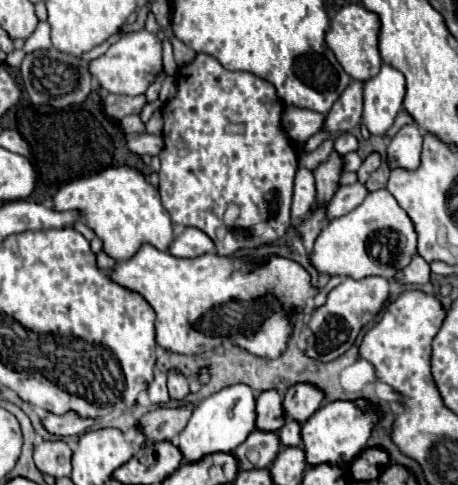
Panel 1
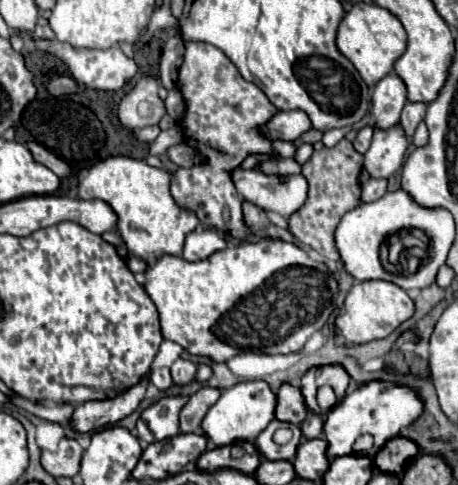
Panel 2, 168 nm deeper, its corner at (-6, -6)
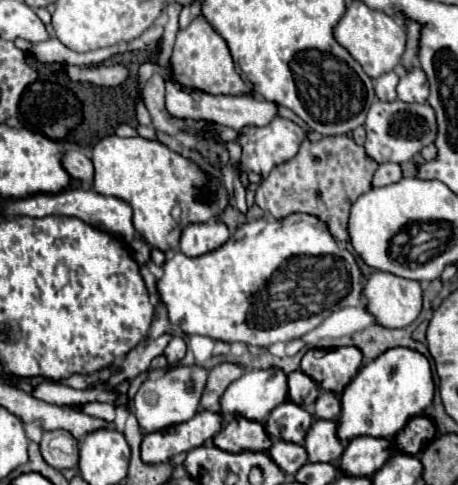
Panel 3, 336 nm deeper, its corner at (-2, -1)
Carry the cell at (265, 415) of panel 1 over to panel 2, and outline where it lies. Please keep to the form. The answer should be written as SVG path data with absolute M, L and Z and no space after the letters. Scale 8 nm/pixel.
M284 383L276 393L276 419L292 425L300 425L306 417L306 403L298 387Z

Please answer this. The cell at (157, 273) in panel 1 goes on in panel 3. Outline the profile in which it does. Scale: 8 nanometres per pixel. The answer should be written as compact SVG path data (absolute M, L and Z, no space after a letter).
M290 214L282 220L266 220L266 218L258 218L258 220L252 220L252 222L246 222L242 228L238 228L230 240L220 246L218 250L214 252L208 252L204 256L196 256L196 258L190 258L190 256L184 256L182 252L174 254L170 260L166 260L164 264L164 276L160 278L158 282L158 294L162 298L162 302L166 304L168 308L168 318L172 324L180 326L186 334L202 334L202 336L210 336L210 338L216 338L216 340L224 340L224 342L244 342L244 344L250 344L250 346L270 346L274 342L288 342L288 340L294 340L294 338L300 338L302 334L314 330L328 314L326 310L330 310L330 314L334 310L340 310L344 306L360 306L364 300L362 300L362 286L364 286L366 278L358 266L358 260L356 256L346 250L346 248L340 248L338 246L338 240L330 234L330 230L326 228L326 224L316 218L314 214Z

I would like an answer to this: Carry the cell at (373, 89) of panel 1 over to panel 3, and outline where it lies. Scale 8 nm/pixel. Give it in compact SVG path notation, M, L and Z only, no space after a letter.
M388 72L384 76L380 76L376 82L374 82L374 90L376 90L376 96L380 100L396 100L396 84L398 84L398 76L396 72Z

